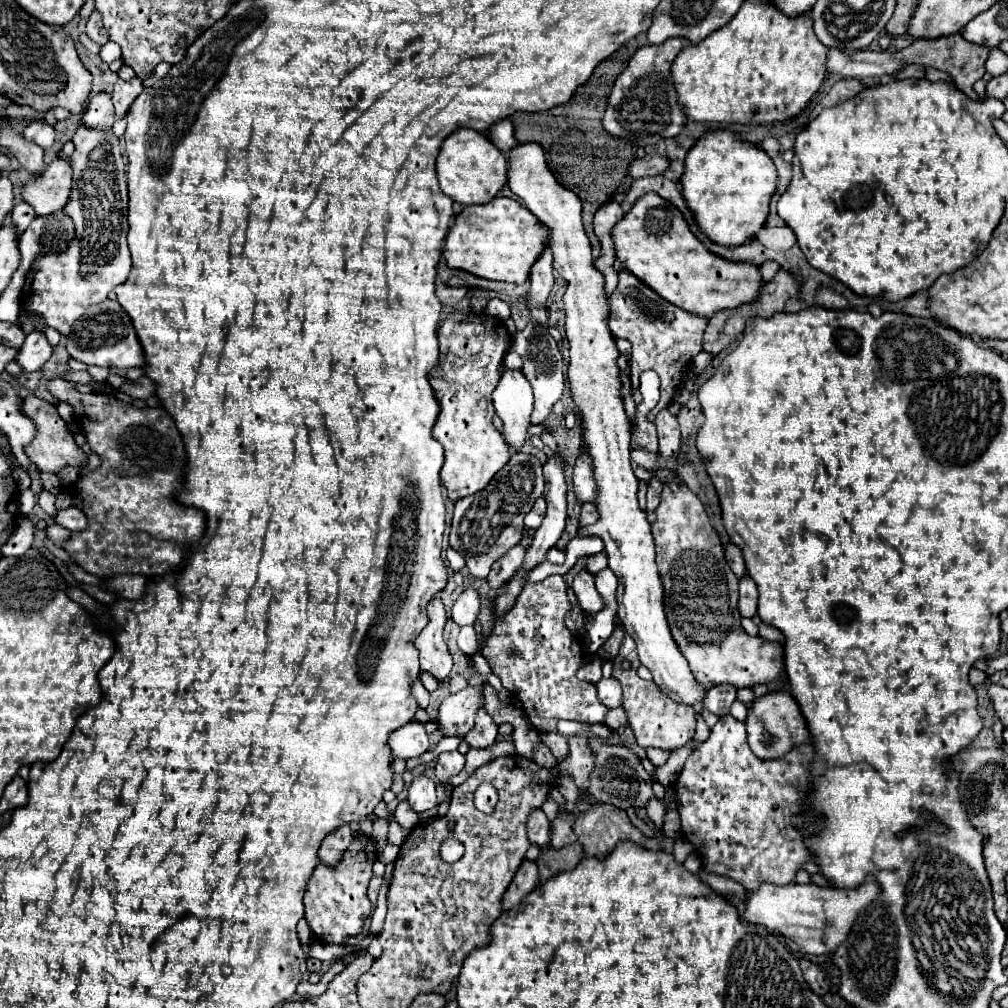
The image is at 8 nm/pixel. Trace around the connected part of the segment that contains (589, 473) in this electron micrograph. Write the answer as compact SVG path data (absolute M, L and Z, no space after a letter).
M585 453L577 459L577 465L573 469L573 483L575 483L575 493L581 503L593 501L597 495L597 487L593 481L593 469L589 469L589 457Z

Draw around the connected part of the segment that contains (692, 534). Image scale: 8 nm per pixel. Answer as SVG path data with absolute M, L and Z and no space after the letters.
M679 477L667 479L663 481L661 503L655 515L657 521L651 529L665 591L665 613L671 635L689 661L695 679L705 689L719 683L731 683L741 689L777 679L783 669L783 647L743 631L737 609L737 577L733 577L725 561L719 535L699 497Z

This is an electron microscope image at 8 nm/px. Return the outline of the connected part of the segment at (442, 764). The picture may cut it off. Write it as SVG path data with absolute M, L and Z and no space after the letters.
M451 751L451 753L441 753L437 765L435 765L435 777L439 783L449 783L451 777L455 777L465 765L465 757L459 751Z

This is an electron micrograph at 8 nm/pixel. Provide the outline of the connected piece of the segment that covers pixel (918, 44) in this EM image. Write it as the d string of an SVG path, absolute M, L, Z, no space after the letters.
M961 33L957 35L949 35L949 37L941 37L941 39L935 39L935 41L913 41L907 49L895 53L897 59L903 59L907 63L919 63L919 65L929 65L929 67L935 67L939 71L947 71L953 75L957 87L969 95L971 99L975 99L975 93L973 93L973 83L975 79L981 79L983 77L983 71L985 71L985 59L989 55L989 49L985 45L973 45L969 41L965 41L961 37Z

